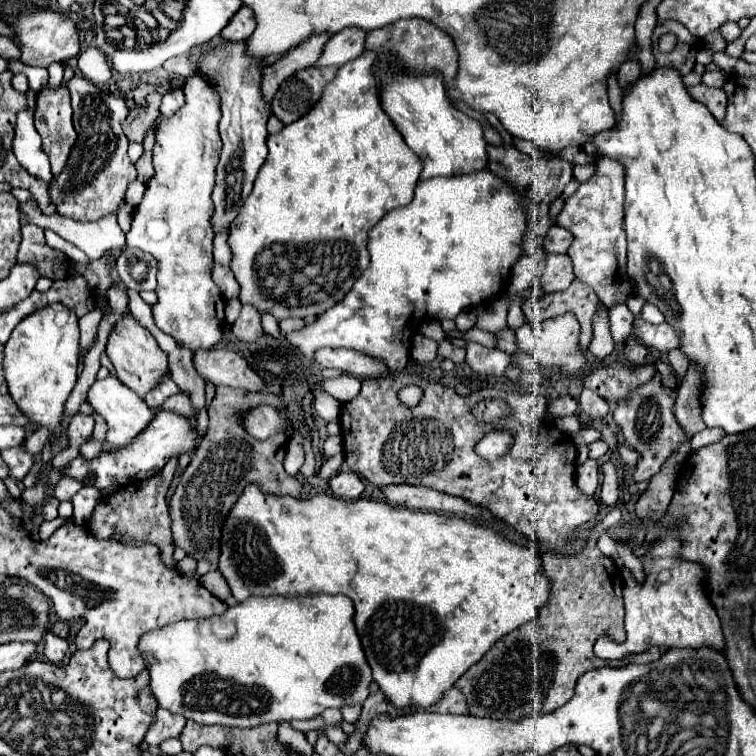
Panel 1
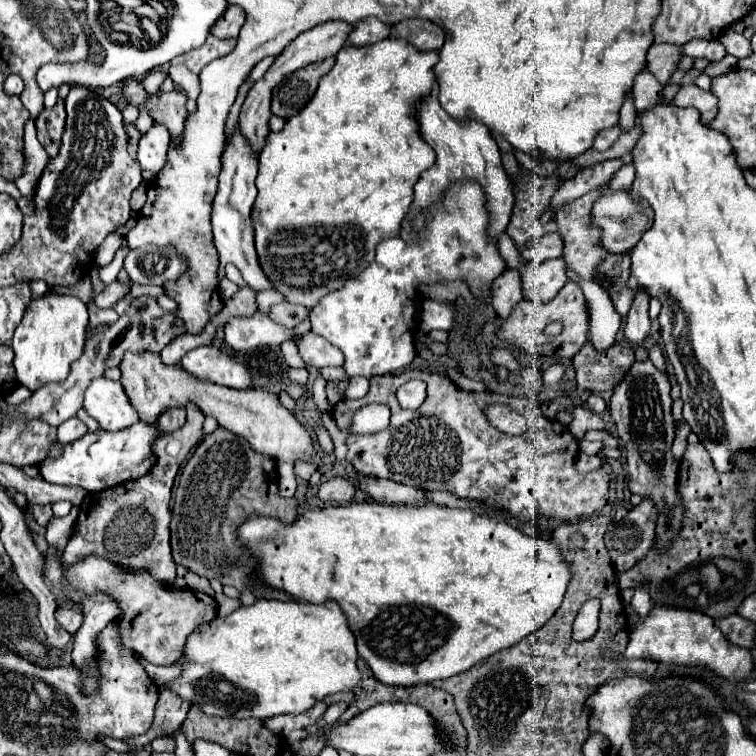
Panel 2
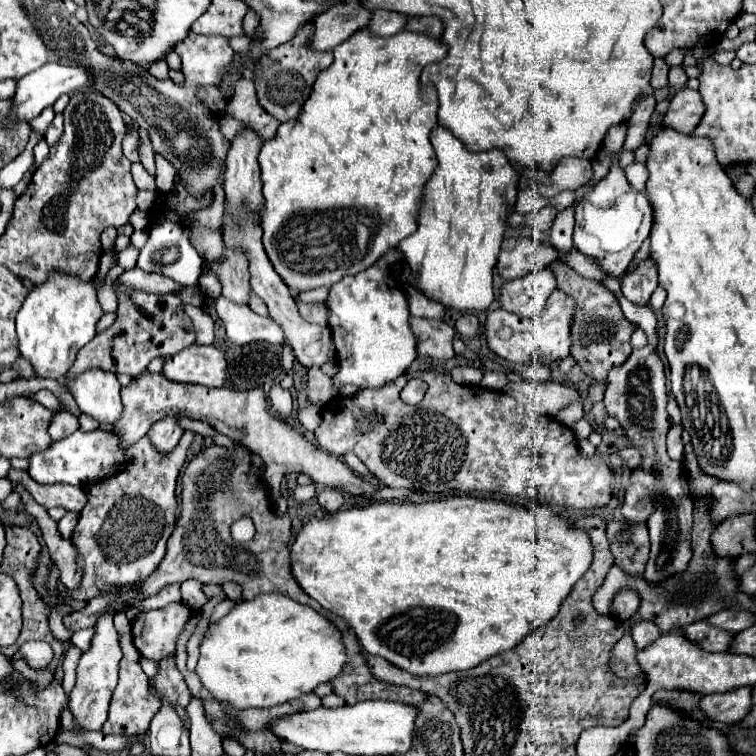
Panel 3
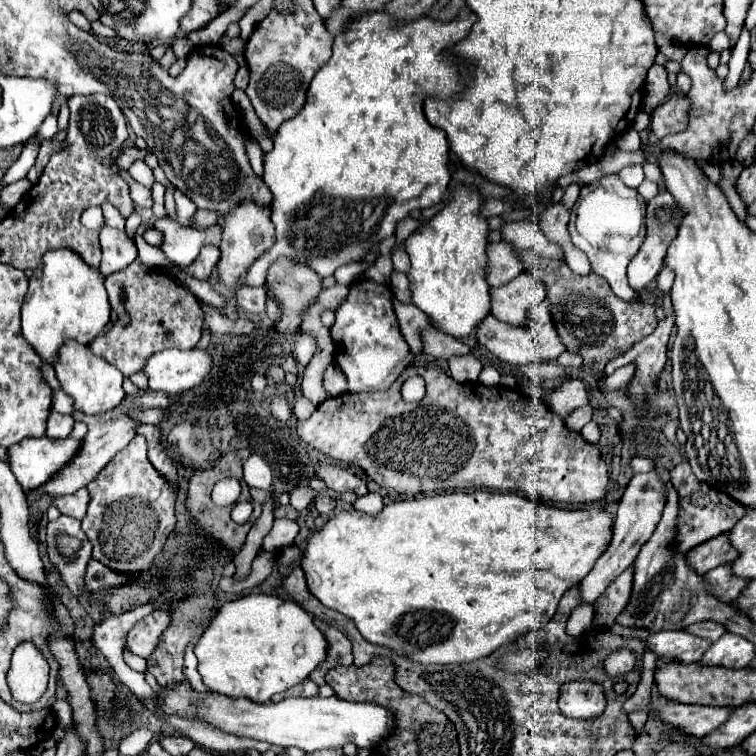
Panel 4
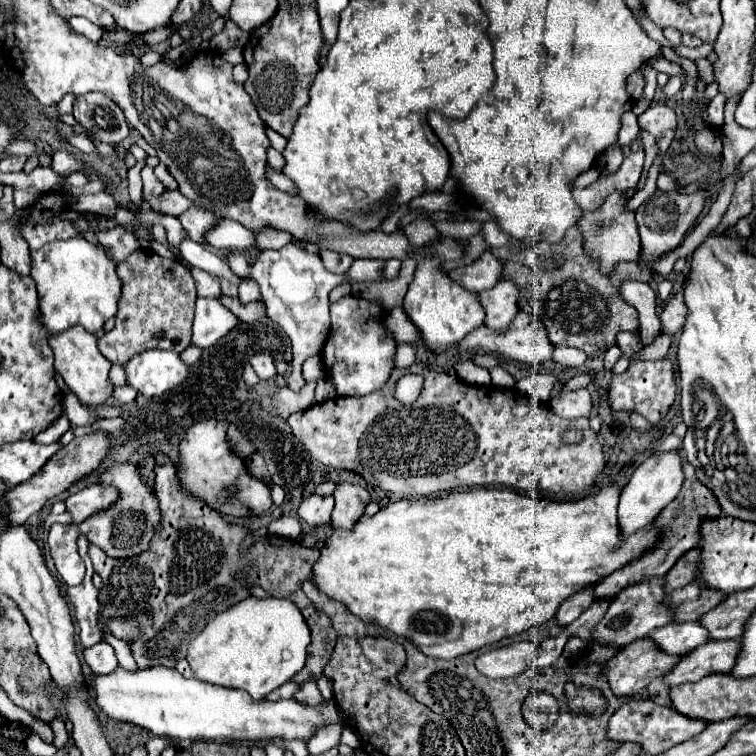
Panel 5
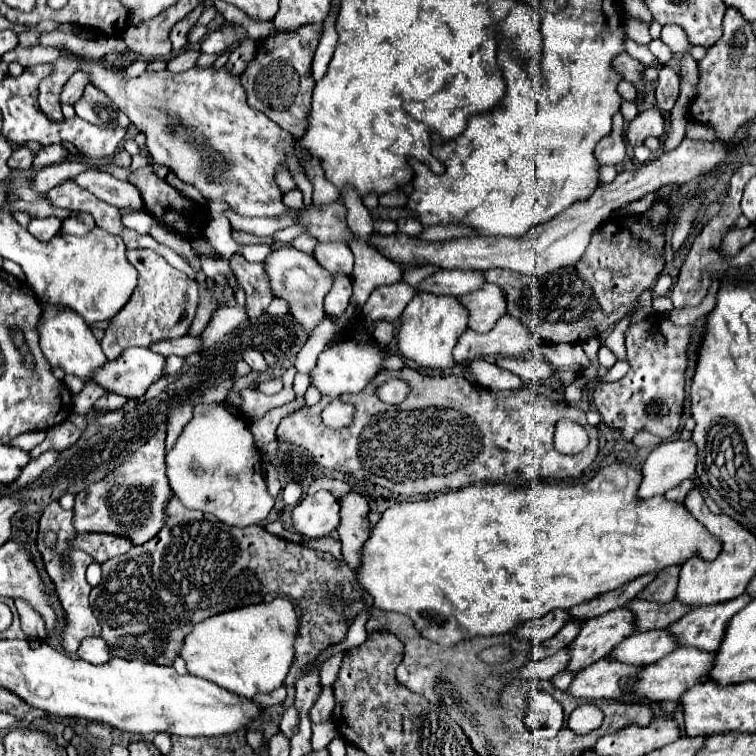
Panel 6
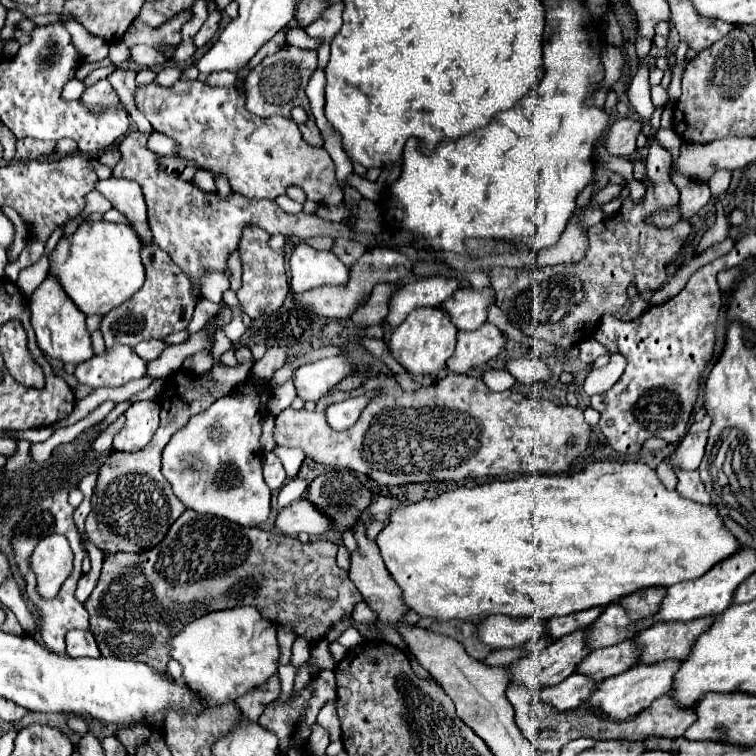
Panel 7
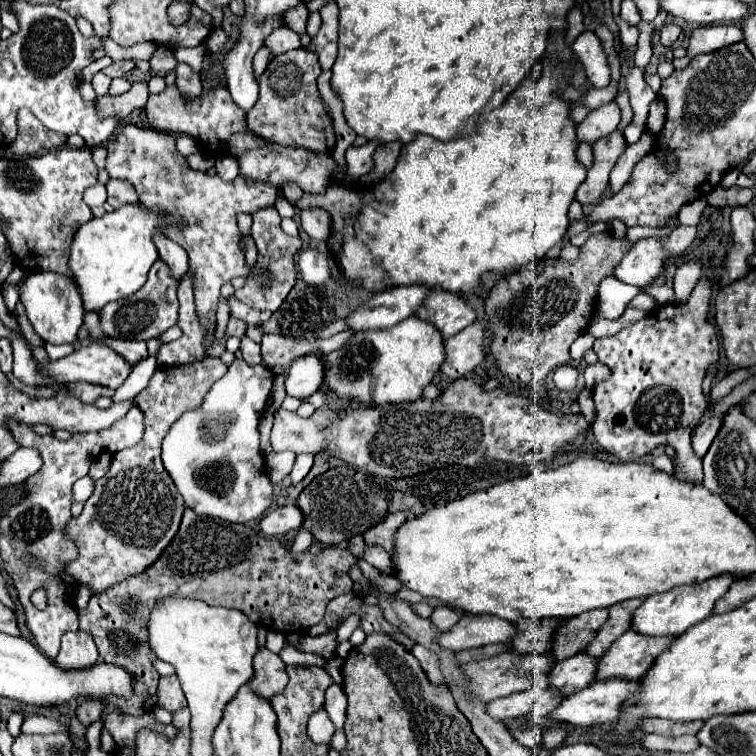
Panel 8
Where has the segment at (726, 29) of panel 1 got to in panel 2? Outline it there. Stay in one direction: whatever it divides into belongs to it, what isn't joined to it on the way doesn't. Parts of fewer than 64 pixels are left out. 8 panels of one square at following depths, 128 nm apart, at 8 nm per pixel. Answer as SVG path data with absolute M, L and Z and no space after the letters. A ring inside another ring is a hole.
M724 30L722 36L720 36L720 42L726 46L728 54L736 56L738 60L742 58L748 58L752 54L752 48L750 48L750 40L746 40L742 34L736 34L734 30Z

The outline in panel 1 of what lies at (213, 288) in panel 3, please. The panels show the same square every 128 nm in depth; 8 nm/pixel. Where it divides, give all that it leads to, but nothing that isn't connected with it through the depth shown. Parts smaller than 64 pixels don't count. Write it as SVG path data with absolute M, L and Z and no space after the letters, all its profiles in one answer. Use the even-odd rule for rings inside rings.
M228 42L226 46L212 48L206 60L200 64L200 72L204 72L218 88L220 94L220 136L224 142L222 156L216 168L216 186L212 192L214 214L212 214L212 230L214 234L230 232L232 220L236 220L244 198L252 192L252 184L260 166L266 160L266 122L270 114L270 104L264 102L260 92L260 74L262 60L250 58L244 54L246 46L242 42Z

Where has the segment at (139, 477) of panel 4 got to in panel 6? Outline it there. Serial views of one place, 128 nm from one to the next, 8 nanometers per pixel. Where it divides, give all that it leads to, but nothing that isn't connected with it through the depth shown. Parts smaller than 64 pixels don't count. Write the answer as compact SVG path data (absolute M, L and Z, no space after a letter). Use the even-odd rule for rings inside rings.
M80 534L74 540L76 548L88 552L98 564L106 562L108 558L120 556L132 548L128 538L114 536L114 534Z

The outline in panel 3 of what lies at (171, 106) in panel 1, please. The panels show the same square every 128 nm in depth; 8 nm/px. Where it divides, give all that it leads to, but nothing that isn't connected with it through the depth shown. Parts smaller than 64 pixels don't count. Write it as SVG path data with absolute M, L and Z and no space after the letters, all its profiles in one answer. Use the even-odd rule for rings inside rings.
M156 153L154 160L156 168L155 181L156 186L158 186L158 192L160 192L160 194L166 194L166 192L170 192L172 186L174 186L174 166Z

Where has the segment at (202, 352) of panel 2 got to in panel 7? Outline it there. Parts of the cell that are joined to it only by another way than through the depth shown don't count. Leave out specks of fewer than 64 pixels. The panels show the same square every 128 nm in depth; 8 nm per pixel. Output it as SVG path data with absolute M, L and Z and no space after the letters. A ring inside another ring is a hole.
M106 348L102 354L94 354L92 360L74 368L78 384L86 384L90 388L122 386L144 376L144 372L146 362L136 356L132 348Z

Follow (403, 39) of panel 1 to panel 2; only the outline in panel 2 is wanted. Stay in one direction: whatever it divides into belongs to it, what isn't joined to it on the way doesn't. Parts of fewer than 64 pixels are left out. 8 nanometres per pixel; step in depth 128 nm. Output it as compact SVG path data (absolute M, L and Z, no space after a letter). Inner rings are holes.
M402 20L392 26L392 38L404 38L418 50L440 50L444 44L444 30L428 20Z

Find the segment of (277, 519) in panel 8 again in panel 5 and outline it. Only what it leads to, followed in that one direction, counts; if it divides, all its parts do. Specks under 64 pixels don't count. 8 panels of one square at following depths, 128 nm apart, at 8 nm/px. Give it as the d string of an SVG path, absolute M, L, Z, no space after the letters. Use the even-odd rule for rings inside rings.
M312 494L310 498L306 498L300 508L298 508L298 516L310 524L310 526L320 526L330 522L330 514L334 510L334 498L332 496L318 496Z

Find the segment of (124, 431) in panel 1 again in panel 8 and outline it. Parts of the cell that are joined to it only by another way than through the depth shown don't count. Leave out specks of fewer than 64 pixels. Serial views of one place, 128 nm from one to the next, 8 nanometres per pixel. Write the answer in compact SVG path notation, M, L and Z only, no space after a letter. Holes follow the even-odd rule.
M98 182L94 186L86 189L84 192L83 200L89 206L103 206L107 200L107 192L105 185ZM32 272L18 282L18 292L20 302L26 308L26 316L42 340L50 344L66 344L78 340L76 334L82 326L84 308L76 284L70 278L56 272Z

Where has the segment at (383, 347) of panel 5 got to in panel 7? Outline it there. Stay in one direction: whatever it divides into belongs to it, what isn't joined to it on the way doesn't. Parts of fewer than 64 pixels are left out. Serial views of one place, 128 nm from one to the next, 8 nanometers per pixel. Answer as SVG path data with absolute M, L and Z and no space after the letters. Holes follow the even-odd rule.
M298 244L290 256L292 290L310 290L310 283L346 284L348 268L336 258L334 252L316 250L308 244ZM344 356L322 358L318 362L304 364L294 370L294 388L296 396L302 400L318 400L334 384L344 380L352 372L352 366Z

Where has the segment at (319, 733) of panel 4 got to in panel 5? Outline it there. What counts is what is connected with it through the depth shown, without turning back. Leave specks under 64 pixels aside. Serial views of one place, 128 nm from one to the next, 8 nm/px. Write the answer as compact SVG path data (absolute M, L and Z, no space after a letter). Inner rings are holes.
M118 666L110 674L92 674L92 690L96 694L94 702L96 706L114 722L128 722L138 728L148 730L152 736L160 736L166 740L178 738L178 740L272 740L272 738L284 738L284 740L294 740L294 738L304 738L310 740L314 732L330 722L342 722L342 716L334 704L334 700L322 702L320 706L306 706L298 704L296 700L278 700L278 702L268 702L268 700L252 700L248 692L244 690L232 690L216 684L202 682L198 678L184 678L176 668L146 668L146 670L124 670Z

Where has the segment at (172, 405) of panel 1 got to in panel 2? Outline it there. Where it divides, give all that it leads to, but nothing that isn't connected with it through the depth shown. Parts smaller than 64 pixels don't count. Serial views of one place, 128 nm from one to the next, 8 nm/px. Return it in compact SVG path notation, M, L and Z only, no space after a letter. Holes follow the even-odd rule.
M170 408L158 418L156 428L160 428L160 434L168 434L168 432L178 430L184 422L186 422L186 410L184 408Z

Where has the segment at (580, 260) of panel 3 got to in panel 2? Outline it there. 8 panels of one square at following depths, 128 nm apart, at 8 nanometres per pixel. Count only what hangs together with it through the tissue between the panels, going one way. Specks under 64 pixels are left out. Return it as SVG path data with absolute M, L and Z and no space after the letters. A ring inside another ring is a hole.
M612 254L606 256L606 260L600 262L600 268L596 270L596 282L608 292L608 296L612 296L614 308L626 316L630 306L632 306L632 298L634 298L634 290L628 288L628 276L630 276L630 264L628 264L628 254Z

